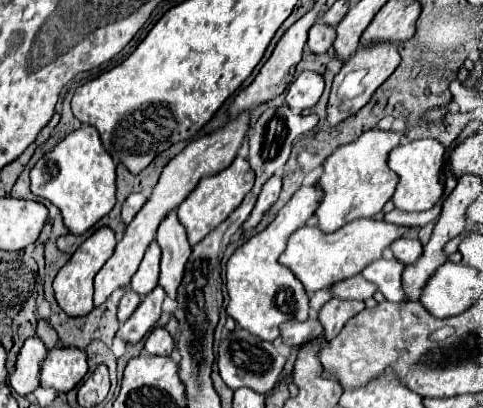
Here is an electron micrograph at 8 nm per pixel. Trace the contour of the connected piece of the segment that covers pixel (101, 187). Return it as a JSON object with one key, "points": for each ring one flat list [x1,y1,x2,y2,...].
{"points":[[81,126,65,136,31,170,31,192,55,204,73,234,87,232,101,216,111,212,115,206,115,190,115,162,105,152,93,126]]}

